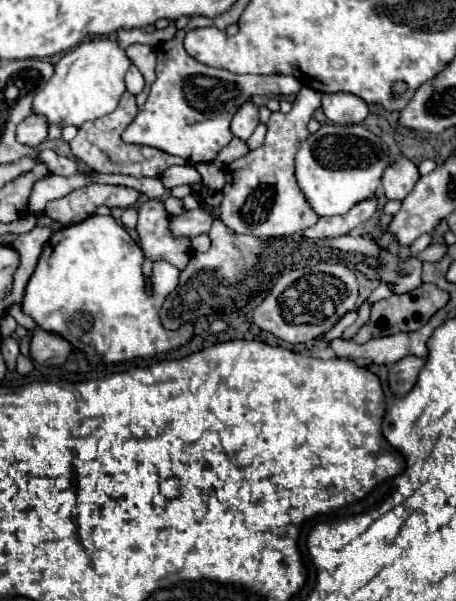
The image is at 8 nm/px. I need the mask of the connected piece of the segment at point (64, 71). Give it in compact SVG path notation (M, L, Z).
M93 38L85 40L73 50L65 52L63 58L55 64L55 72L47 86L35 96L33 112L45 114L49 124L59 122L61 126L79 126L83 122L101 118L113 112L119 104L121 94L125 92L125 72L129 70L131 60L119 42L113 38Z

